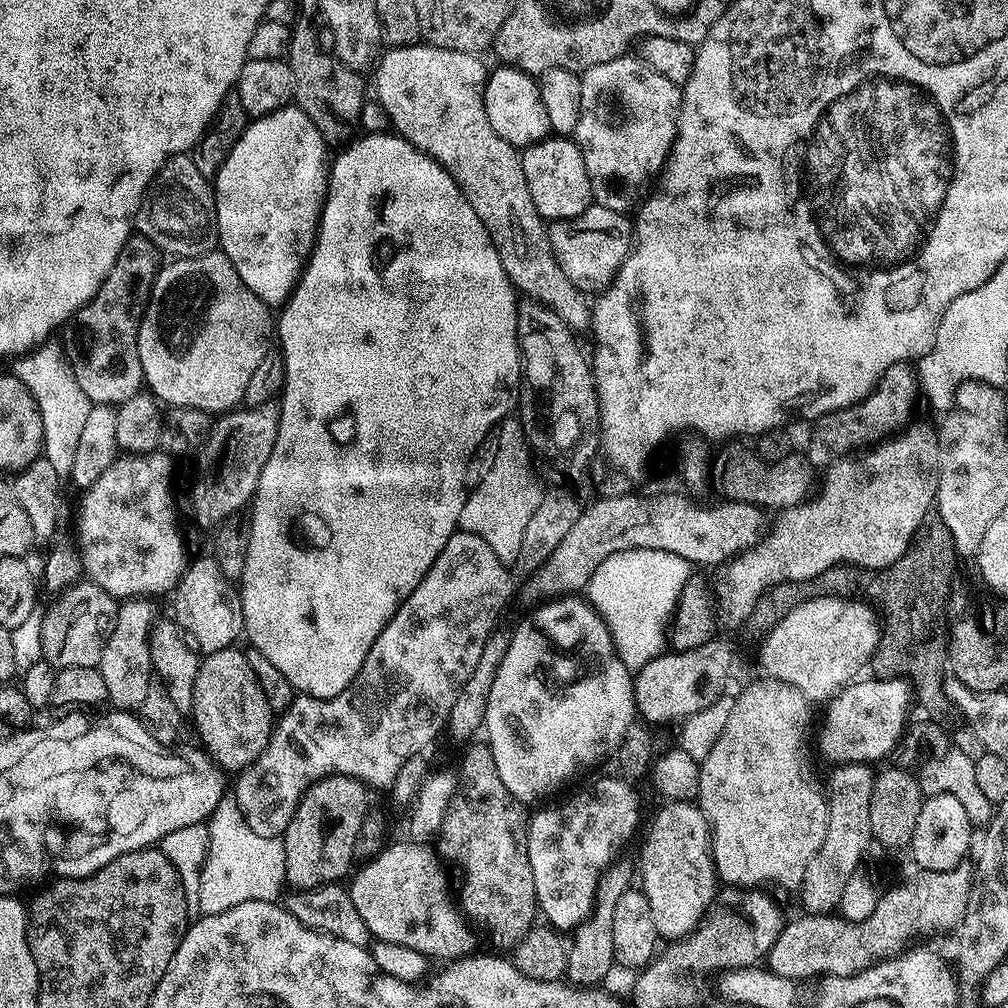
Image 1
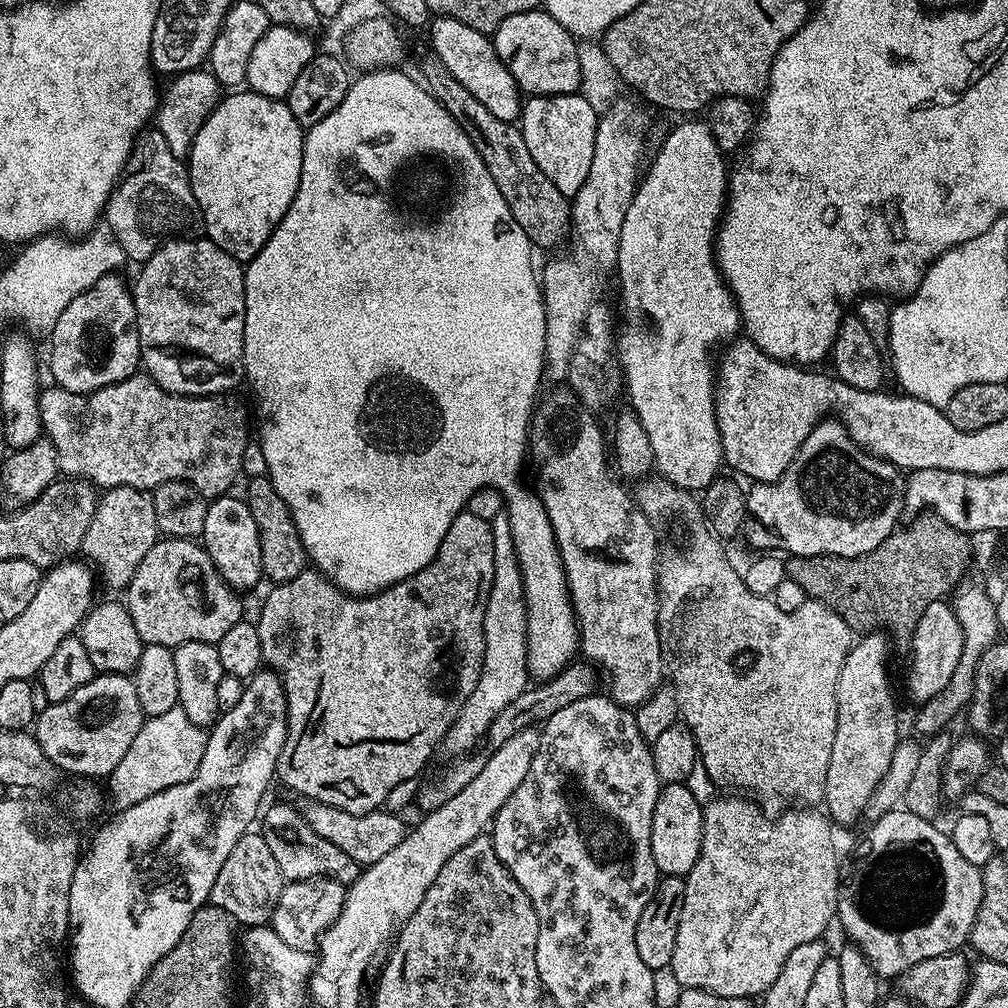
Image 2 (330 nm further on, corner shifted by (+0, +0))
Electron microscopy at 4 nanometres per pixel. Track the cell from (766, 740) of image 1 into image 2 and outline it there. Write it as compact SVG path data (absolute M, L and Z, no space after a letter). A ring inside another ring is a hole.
M724 794L703 805L704 821L702 822L702 846L698 854L698 862L684 877L684 901L682 902L682 918L678 918L678 939L674 941L674 958L670 965L670 973L677 980L680 988L697 988L710 994L722 994L726 998L763 997L764 991L778 978L782 971L782 962L790 958L790 953L802 946L802 942L814 942L821 939L828 928L828 923L837 919L836 903L840 893L842 868L836 865L836 840L832 837L834 831L827 815L820 810L800 810L804 812L784 812L771 824L760 813L756 804L751 804L743 795Z

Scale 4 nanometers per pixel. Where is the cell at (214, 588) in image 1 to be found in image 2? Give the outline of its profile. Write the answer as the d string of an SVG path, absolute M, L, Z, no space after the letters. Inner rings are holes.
M225 494L215 497L209 503L206 510L206 526L202 537L202 547L208 551L210 562L218 570L218 574L225 582L237 593L244 594L247 588L255 586L264 576L264 567L262 566L262 542L258 542L258 525L254 523L254 514L250 514L250 506L247 499L240 500L233 494Z

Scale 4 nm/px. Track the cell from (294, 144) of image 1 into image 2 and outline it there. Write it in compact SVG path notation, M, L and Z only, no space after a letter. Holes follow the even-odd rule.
M251 90L225 95L206 118L186 157L186 167L194 198L200 207L202 232L235 260L247 262L266 246L270 234L282 222L290 202L294 202L302 174L305 129L294 118L283 99L275 100Z

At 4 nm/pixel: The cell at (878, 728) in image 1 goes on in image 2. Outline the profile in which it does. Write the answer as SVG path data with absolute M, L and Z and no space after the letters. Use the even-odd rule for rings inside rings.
M947 599L930 602L930 606L922 610L922 618L918 618L918 626L910 641L911 648L912 669L908 672L908 692L916 699L917 705L922 705L946 690L946 682L954 678L954 670L958 670L958 662L962 658L962 626Z

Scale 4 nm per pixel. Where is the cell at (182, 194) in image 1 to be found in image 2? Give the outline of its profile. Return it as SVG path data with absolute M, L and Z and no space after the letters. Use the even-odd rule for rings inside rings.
M141 131L126 168L127 175L108 199L106 223L116 235L125 257L129 261L143 262L149 260L165 240L195 233L192 231L201 227L202 217L185 161L170 154L170 146L166 146L166 138L162 138L160 132Z

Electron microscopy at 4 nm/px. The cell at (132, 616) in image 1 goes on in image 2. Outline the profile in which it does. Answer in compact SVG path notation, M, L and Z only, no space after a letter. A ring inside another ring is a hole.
M160 538L146 553L146 558L138 562L138 570L126 589L126 603L130 618L134 618L134 630L144 645L157 644L176 649L186 642L206 642L216 644L238 621L245 619L244 604L239 595L218 574L214 562L210 562L208 551L195 539L174 540Z

